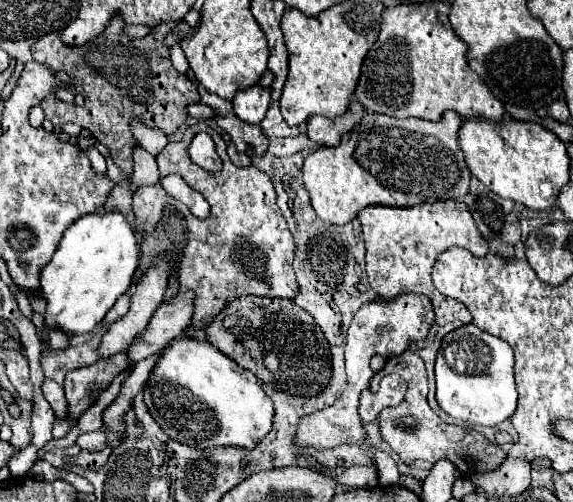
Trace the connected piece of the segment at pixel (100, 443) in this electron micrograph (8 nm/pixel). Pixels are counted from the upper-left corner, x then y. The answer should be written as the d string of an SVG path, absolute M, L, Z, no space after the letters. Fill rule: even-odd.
M97 430L97 432L87 432L87 434L81 434L77 438L77 446L81 450L89 450L89 452L97 452L97 450L103 450L107 448L107 436L103 430Z

